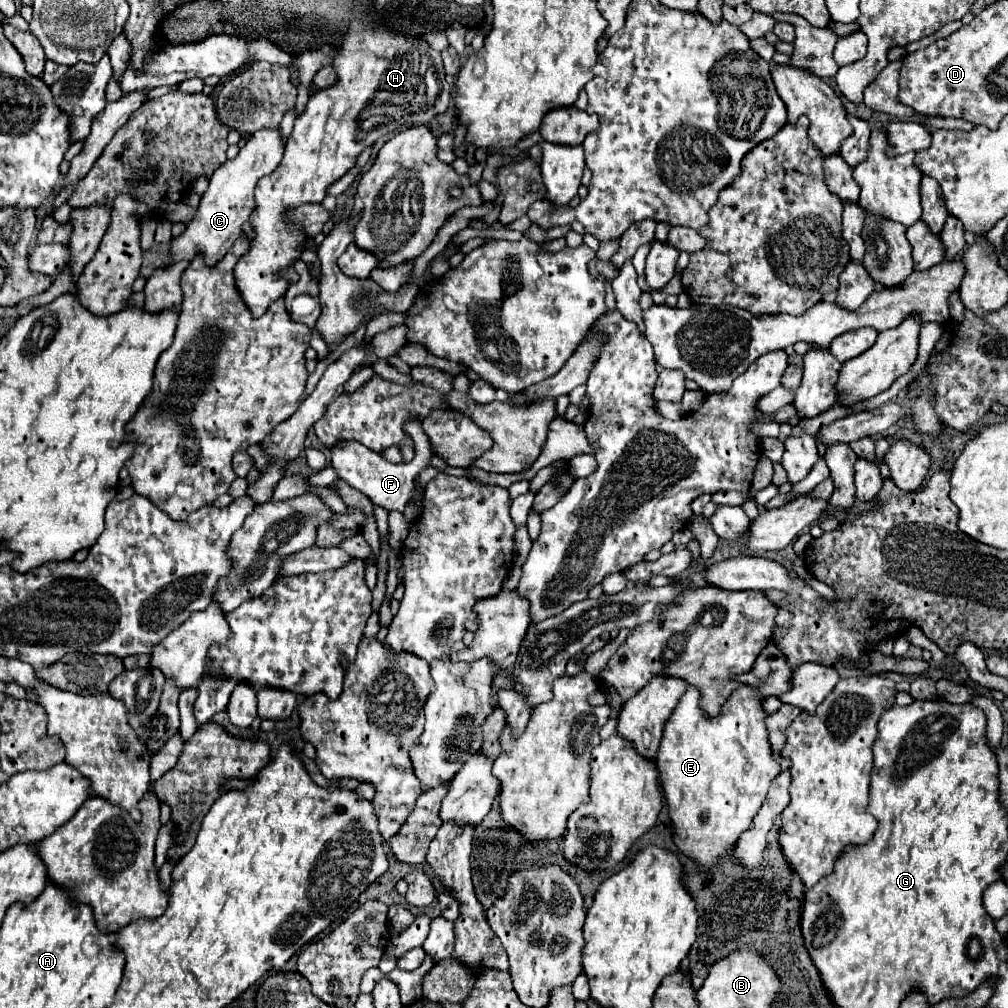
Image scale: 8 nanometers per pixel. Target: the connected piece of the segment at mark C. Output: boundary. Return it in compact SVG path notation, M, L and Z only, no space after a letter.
M280 126L276 128L260 128L254 132L246 144L240 148L240 154L234 160L228 160L220 170L216 170L210 178L208 190L202 194L198 214L192 222L188 222L186 232L172 240L170 254L172 260L192 260L196 252L206 256L208 264L216 264L236 242L236 238L244 232L244 222L254 212L254 188L258 180L270 174L284 154L286 142L282 138Z

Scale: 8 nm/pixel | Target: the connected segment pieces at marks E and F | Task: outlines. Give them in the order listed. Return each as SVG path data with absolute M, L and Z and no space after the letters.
M688 686L664 726L656 766L670 806L678 848L688 858L710 868L750 828L772 778L780 772L782 756L768 742L768 716L764 712L764 698L756 686L734 690L716 716L708 716L700 700L702 692L696 686Z
M419 419L408 420L404 424L407 431L414 441L415 456L410 464L390 464L384 458L380 458L378 454L372 454L372 450L368 450L366 446L360 446L360 442L356 440L344 440L344 442L336 442L336 446L330 448L332 452L332 466L338 474L338 478L342 478L346 484L350 484L352 488L360 490L362 494L366 494L374 504L384 506L388 510L404 510L406 502L412 496L412 484L414 484L414 476L429 465L429 459L433 456L433 452L428 442L428 436L422 428L422 422Z

